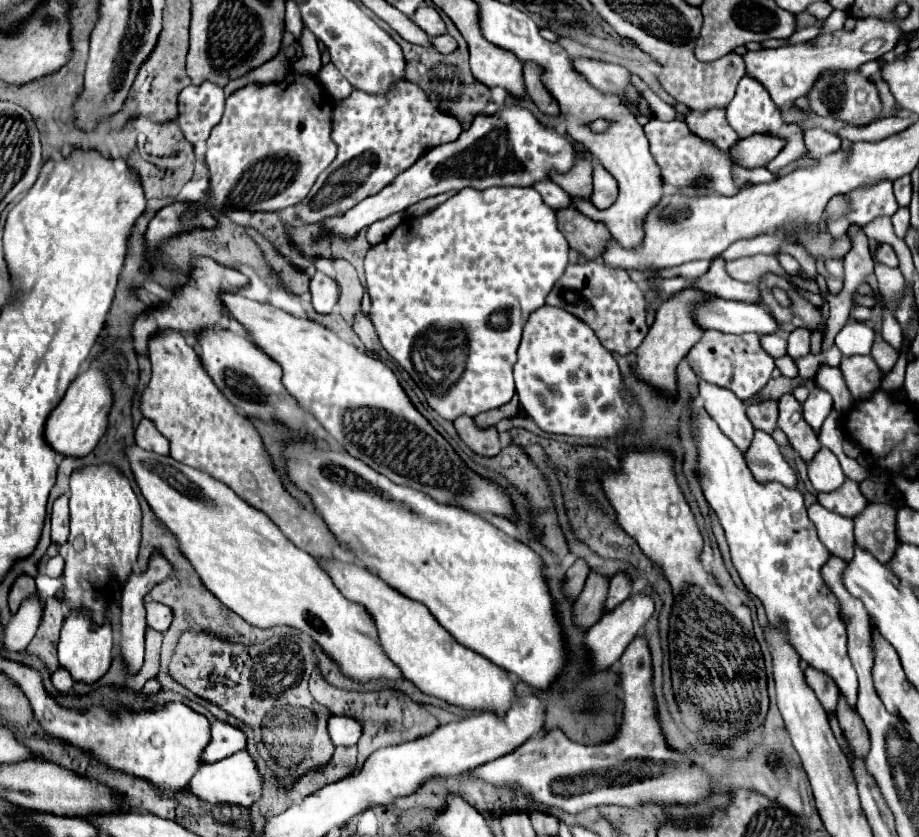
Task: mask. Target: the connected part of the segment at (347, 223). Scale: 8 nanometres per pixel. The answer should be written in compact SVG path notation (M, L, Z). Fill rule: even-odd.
M510 104L492 116L476 114L470 128L462 130L458 140L432 148L382 192L368 196L344 216L330 218L326 226L332 234L352 238L372 222L384 220L396 212L404 212L412 204L442 192L458 192L466 186L478 190L490 186L532 186L542 180L552 180L550 172L570 172L582 154L588 154L588 150L570 140L566 132L560 134L554 128L540 124L528 108Z

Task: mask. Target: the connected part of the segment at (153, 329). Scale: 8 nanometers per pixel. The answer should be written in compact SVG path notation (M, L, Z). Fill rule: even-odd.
M194 258L192 260L194 264L194 272L192 272L192 280L196 282L194 286L190 284L184 284L180 290L176 290L174 298L170 302L166 302L162 308L154 310L148 320L142 320L138 318L134 328L132 328L132 334L134 334L134 348L140 356L146 356L146 350L148 350L148 340L160 330L176 330L176 332L188 332L188 334L194 334L198 336L200 332L208 330L208 328L218 328L220 326L220 320L222 318L230 318L228 316L228 310L224 308L224 302L222 302L222 292L224 292L224 282L226 282L226 292L234 292L234 290L240 290L244 286L250 284L250 278L244 276L242 272L236 272L236 270L230 270L230 268L224 268L222 264L216 264L212 260L206 260L206 258Z

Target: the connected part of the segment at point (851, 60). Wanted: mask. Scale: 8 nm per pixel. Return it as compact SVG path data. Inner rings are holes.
M862 18L856 20L856 28L852 32L838 30L834 34L818 36L812 44L796 44L796 46L782 46L782 48L770 48L770 50L758 50L744 54L746 72L752 74L756 80L768 88L772 100L780 108L788 108L794 104L796 98L806 96L808 90L812 90L812 84L816 84L816 78L824 74L824 70L858 70L862 64L882 58L888 54L896 42L900 40L902 30L896 24L890 24L880 18Z

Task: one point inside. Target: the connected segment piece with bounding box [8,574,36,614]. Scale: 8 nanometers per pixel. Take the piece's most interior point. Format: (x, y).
(23, 586)

